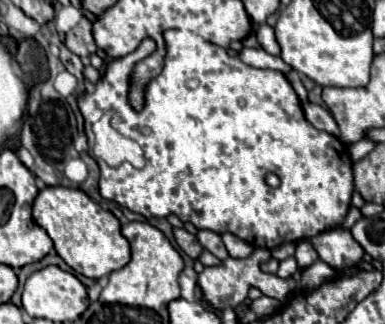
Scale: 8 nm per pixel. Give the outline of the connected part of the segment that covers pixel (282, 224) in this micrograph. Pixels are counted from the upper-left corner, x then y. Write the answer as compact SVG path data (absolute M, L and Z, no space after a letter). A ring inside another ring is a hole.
M169 29L163 33L165 35L165 43L167 43L167 55L165 55L165 69L155 77L151 79L147 85L145 85L145 105L141 111L133 109L131 103L129 103L129 77L135 69L135 63L137 61L143 61L147 55L151 55L155 51L155 41L153 39L143 39L141 45L125 55L125 57L119 57L119 59L113 59L107 63L101 79L95 83L95 91L93 93L81 93L79 99L77 99L77 105L81 109L81 115L85 119L85 135L87 139L93 139L93 131L91 131L91 125L97 123L101 119L101 115L107 111L107 109L115 109L119 115L121 115L121 129L123 129L123 135L125 137L131 137L135 139L143 151L145 151L145 159L147 159L147 165L143 169L133 169L133 167L119 167L119 169L109 169L109 167L103 167L101 169L101 181L99 181L99 191L101 195L107 199L107 201L115 201L117 205L121 207L127 207L129 211L133 213L139 213L147 219L151 217L169 217L169 215L177 215L183 223L193 223L197 229L209 229L213 233L233 233L237 235L239 239L247 241L249 245L253 247L263 247L263 249L275 249L283 243L293 243L293 241L299 241L303 239L305 235L307 237L315 237L317 233L323 233L323 231L331 231L335 229L337 225L335 223L341 223L349 211L349 205L351 205L351 195L353 195L353 161L349 163L349 149L345 147L343 141L339 141L337 137L325 133L325 131L317 131L307 119L305 119L305 113L301 109L301 103L299 103L299 97L295 97L295 91L291 87L291 83L287 81L287 77L281 73L281 71L271 71L271 69L255 69L255 67L249 67L245 65L239 57L231 57L227 53L227 49L223 47L217 47L205 39L201 39L199 35L195 35L193 31L181 31L181 29ZM269 173L275 173L279 175L281 179L281 185L277 189L269 187L265 183L265 177Z

